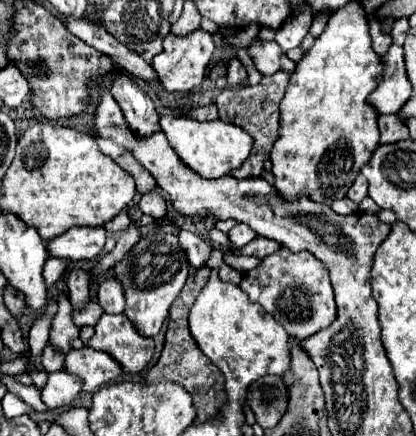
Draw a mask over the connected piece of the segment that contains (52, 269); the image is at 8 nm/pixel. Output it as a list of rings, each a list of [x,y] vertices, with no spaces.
[[[48,258],[46,260],[42,276],[44,276],[44,282],[46,282],[48,288],[52,288],[60,280],[60,276],[62,276],[62,272],[64,272],[66,266],[68,266],[66,258]]]

